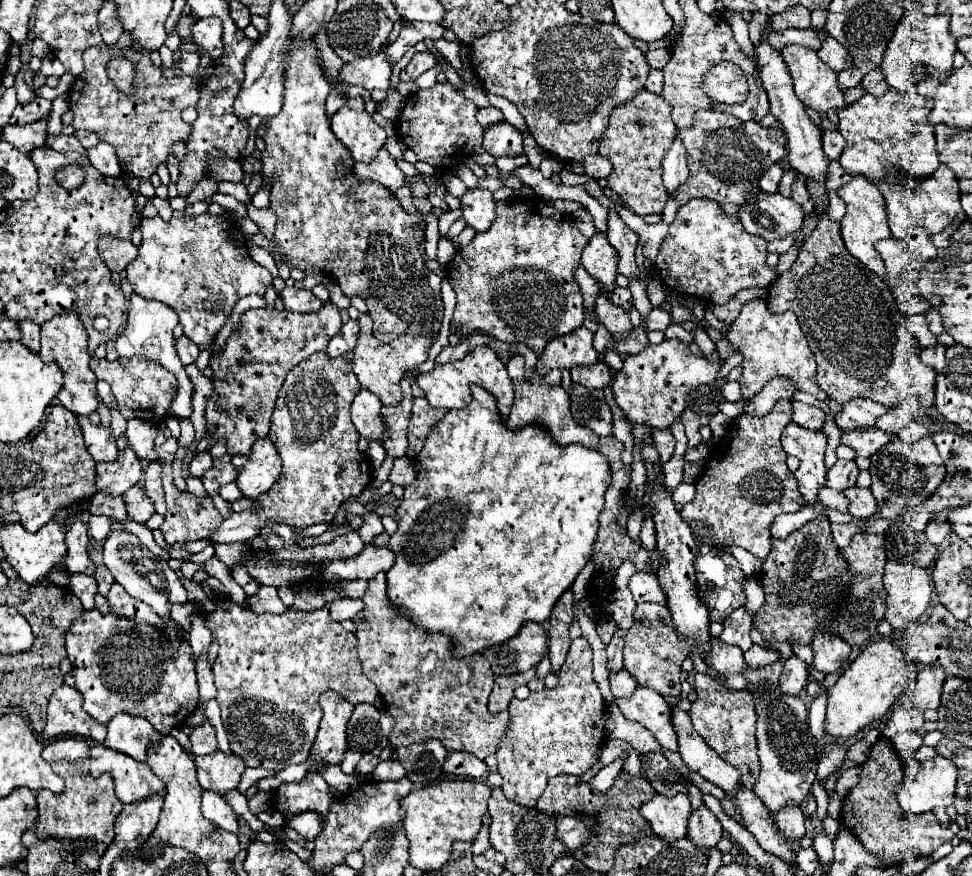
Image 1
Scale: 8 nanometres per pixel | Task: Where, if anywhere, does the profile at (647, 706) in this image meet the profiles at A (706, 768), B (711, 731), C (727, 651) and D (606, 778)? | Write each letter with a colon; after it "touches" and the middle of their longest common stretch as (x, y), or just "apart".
A: touches (672, 726)
B: apart
C: apart
D: apart

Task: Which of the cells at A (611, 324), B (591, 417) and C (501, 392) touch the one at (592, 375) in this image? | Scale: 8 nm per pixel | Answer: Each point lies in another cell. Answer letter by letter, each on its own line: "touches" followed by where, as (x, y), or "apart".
A: apart
B: touches (586, 386)
C: apart

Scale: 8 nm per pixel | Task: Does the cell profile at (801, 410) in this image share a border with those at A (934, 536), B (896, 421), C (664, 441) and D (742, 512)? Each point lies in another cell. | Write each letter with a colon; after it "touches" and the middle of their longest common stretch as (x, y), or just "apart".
A: apart
B: apart
C: apart
D: touches (792, 410)

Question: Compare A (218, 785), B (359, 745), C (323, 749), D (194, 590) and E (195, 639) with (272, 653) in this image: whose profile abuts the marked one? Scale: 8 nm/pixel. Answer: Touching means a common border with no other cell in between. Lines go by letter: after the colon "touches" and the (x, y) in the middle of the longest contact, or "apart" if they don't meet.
A: touches (241, 759)
B: touches (364, 702)
C: touches (322, 713)
D: touches (210, 609)
E: touches (205, 625)

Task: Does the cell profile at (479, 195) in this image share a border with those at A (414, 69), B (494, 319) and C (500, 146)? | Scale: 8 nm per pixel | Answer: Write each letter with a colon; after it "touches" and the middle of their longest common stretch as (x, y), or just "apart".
A: apart
B: touches (492, 222)
C: apart

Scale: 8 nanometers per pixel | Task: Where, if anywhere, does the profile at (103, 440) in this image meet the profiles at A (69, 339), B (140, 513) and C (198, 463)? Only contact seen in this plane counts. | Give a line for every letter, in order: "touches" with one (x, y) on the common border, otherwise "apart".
A: touches (82, 414)
B: apart
C: apart

